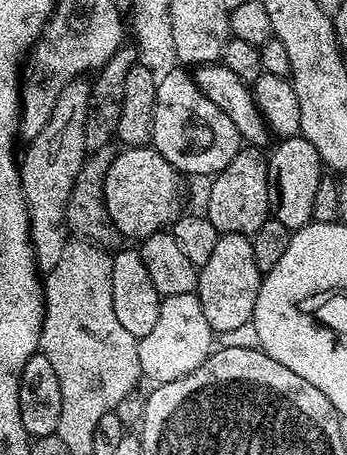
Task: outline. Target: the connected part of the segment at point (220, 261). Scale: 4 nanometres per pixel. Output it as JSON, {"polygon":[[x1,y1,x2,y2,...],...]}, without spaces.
{"polygon":[[220,233,211,258,199,268,197,274,197,297,199,302,203,302,203,314,214,334,235,330,252,321,262,275,259,266,255,266,255,250,251,250,250,237]]}

